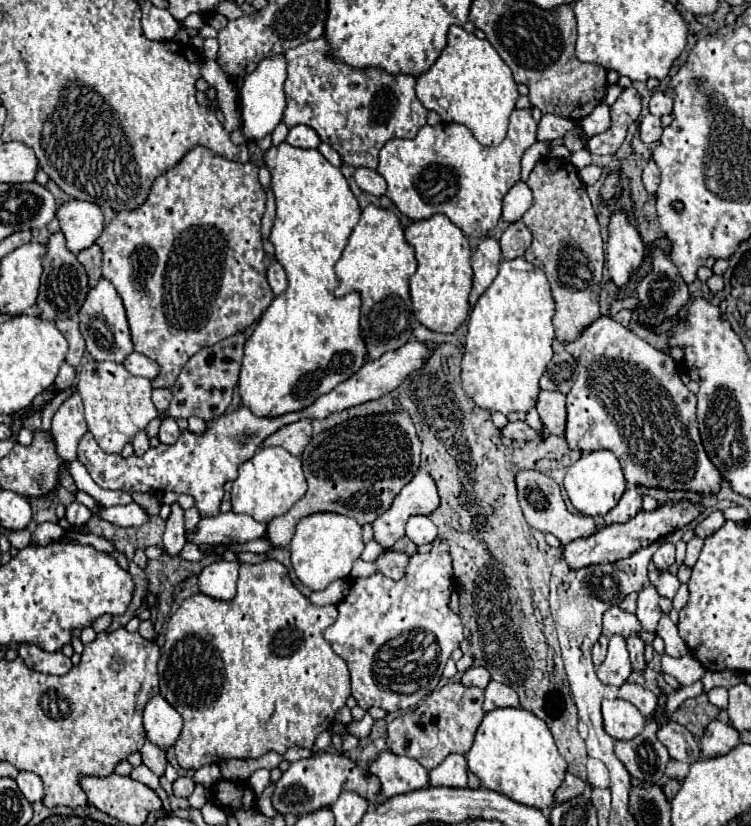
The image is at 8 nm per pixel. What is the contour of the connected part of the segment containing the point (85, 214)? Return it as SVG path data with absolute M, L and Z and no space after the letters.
M70 200L62 204L56 218L66 236L66 246L74 254L90 248L104 228L102 210L86 200Z

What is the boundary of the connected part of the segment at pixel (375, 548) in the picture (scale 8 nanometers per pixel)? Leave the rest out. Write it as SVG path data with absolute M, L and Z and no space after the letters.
M368 542L366 544L366 548L364 548L364 552L362 552L362 560L366 560L366 562L374 562L374 560L378 560L378 556L380 554L384 554L386 552L386 548L382 546L382 544L378 544L378 542Z

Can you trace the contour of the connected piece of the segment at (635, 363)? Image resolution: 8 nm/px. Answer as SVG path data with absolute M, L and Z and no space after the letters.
M600 316L590 324L582 336L564 346L578 364L578 378L568 392L566 410L566 444L570 450L582 454L596 450L610 450L618 458L628 486L646 486L662 490L690 490L702 496L716 496L722 486L728 486L722 472L710 462L702 448L696 424L696 394L692 394L680 380L674 360L638 338L632 330Z

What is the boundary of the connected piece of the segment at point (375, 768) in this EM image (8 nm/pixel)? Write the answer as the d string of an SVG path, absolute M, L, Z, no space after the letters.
M384 750L368 764L368 774L380 780L380 792L386 798L406 794L428 784L428 770L414 758Z

